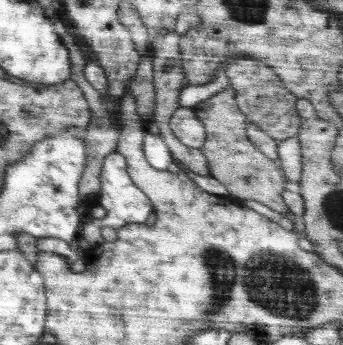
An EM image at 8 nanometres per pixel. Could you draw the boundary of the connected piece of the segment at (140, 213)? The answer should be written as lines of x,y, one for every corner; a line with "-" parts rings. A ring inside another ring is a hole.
116,150
103,159
100,192
96,196
96,203
106,210
105,216
101,219
91,218
88,223
83,224
82,227
82,238
87,240
93,247
105,244
105,240
101,234
103,227
120,229
121,226
133,224
133,222
143,224
149,214
154,212
150,197
131,180
129,169
127,169
126,157

